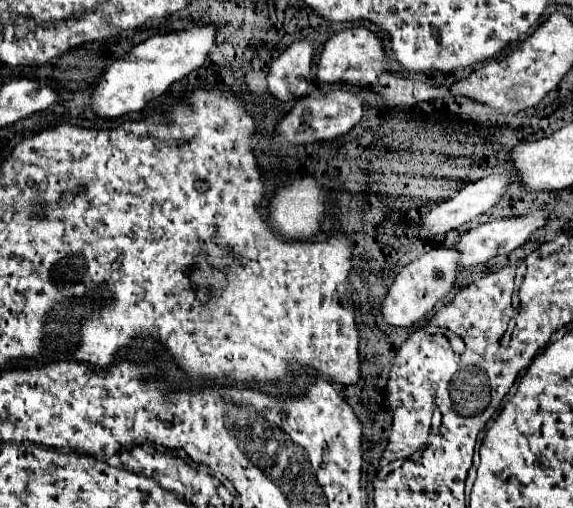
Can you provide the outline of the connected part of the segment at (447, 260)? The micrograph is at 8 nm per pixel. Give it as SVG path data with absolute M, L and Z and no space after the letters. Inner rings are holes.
M432 248L418 260L410 262L394 280L394 284L388 290L388 296L382 304L382 316L390 326L412 326L418 320L422 320L428 312L436 308L438 302L444 300L444 296L454 288L456 276L462 270L458 264L460 252L452 248Z

